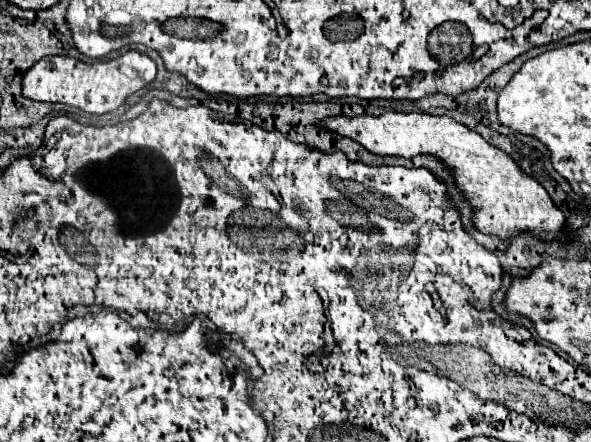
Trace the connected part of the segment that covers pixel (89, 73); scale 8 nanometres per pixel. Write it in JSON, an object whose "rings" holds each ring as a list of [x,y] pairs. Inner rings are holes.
{"rings":[[[128,51],[116,59],[88,65],[68,55],[50,55],[40,59],[28,73],[24,75],[22,93],[34,101],[52,101],[66,103],[78,107],[86,113],[102,115],[120,107],[132,93],[142,89],[156,77],[156,63],[138,51]]]}

